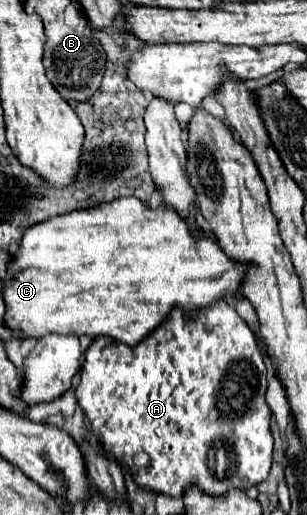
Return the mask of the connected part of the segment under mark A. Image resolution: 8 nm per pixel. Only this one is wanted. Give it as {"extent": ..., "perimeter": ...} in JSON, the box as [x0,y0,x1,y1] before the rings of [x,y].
{"extent":[75,299,273,497],"perimeter":[[[223,299],[213,303],[213,307],[205,307],[205,311],[181,311],[181,307],[175,307],[169,313],[169,319],[153,331],[153,335],[145,337],[137,347],[125,347],[123,343],[117,343],[115,339],[109,337],[97,337],[85,351],[85,365],[81,369],[81,381],[75,389],[77,401],[81,409],[85,411],[85,417],[91,425],[91,431],[99,437],[105,453],[113,455],[113,459],[121,465],[127,467],[137,481],[137,485],[147,487],[155,493],[163,493],[169,497],[181,497],[187,485],[197,485],[209,495],[223,495],[229,489],[241,489],[247,491],[253,485],[259,485],[261,481],[267,479],[269,469],[271,469],[271,459],[273,459],[273,437],[269,431],[269,421],[271,421],[271,411],[265,401],[267,393],[267,371],[263,363],[263,355],[257,347],[255,335],[249,329],[249,325],[237,315],[237,311]]]}

